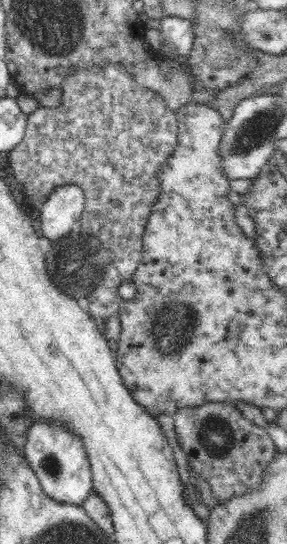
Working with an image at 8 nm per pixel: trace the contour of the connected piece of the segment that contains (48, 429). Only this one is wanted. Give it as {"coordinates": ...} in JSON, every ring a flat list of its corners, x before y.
{"coordinates":[[37,420,29,426,23,453,35,471,42,489,57,502,81,505,93,490,89,457,81,439,60,422]]}

